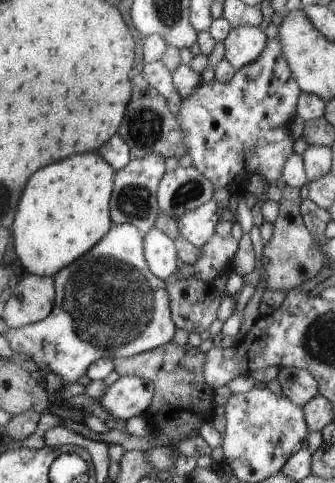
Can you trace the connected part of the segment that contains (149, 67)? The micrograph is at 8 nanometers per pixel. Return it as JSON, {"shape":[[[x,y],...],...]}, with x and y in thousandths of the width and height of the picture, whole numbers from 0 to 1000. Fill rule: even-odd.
{"shape":[[[478,126],[472,130],[430,133],[421,149],[448,170],[448,176],[463,180],[472,193],[496,205],[501,226],[528,240],[537,234],[543,203],[525,180],[519,180],[507,143]]]}

